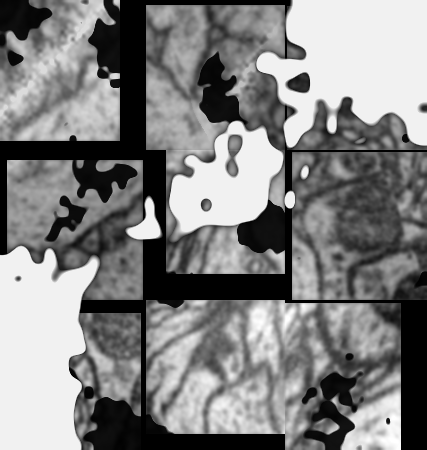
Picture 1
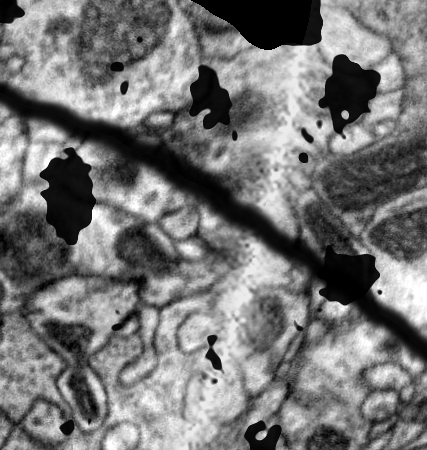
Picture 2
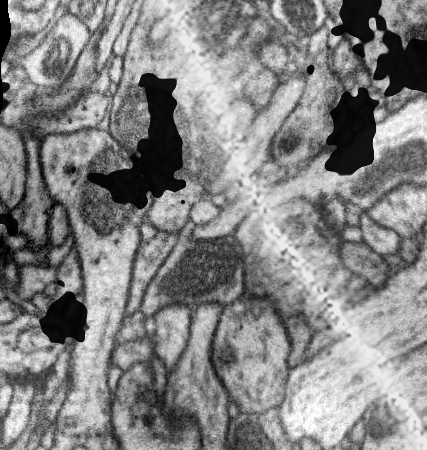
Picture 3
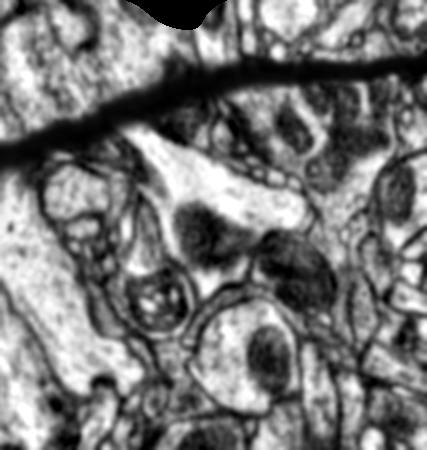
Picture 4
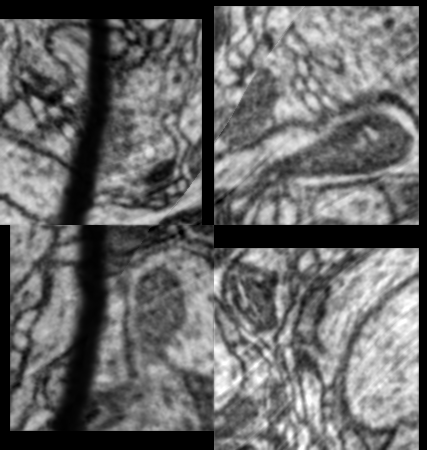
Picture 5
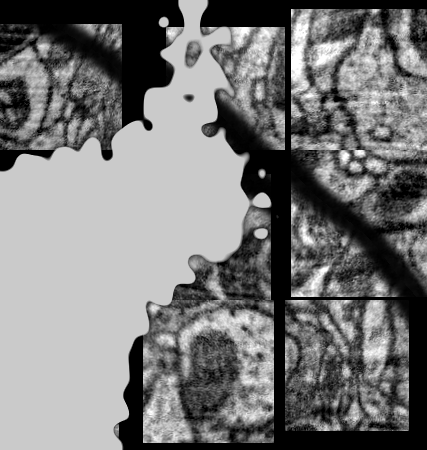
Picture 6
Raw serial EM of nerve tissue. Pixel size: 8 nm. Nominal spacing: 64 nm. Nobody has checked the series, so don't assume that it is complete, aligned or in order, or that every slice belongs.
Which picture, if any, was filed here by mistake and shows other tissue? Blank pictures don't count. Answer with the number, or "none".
2

